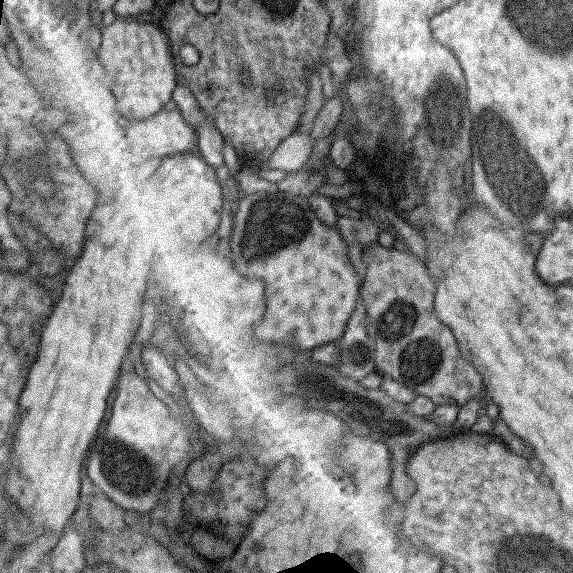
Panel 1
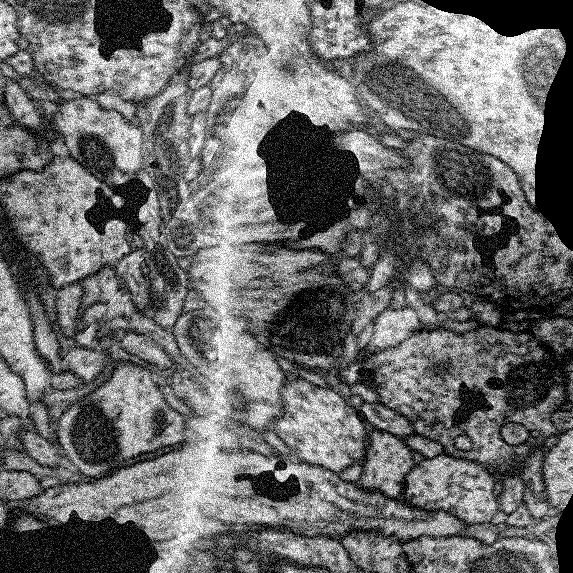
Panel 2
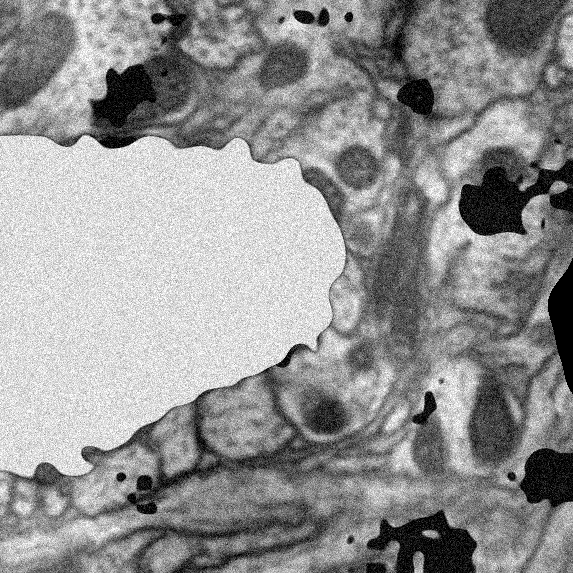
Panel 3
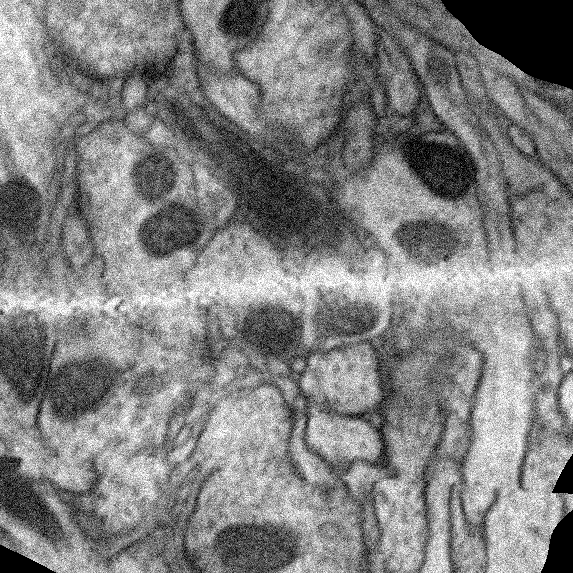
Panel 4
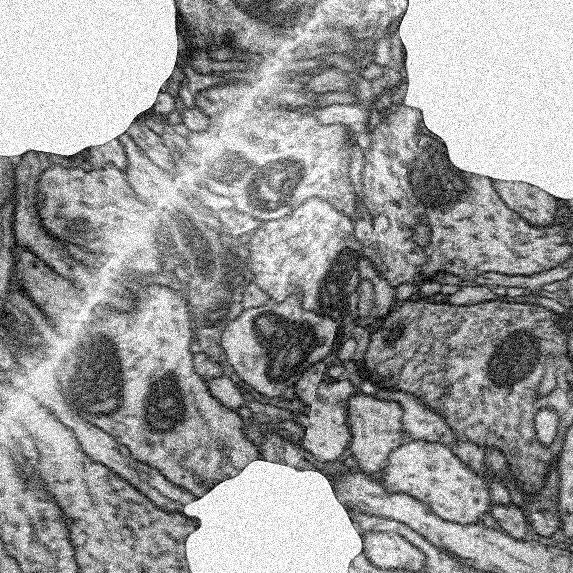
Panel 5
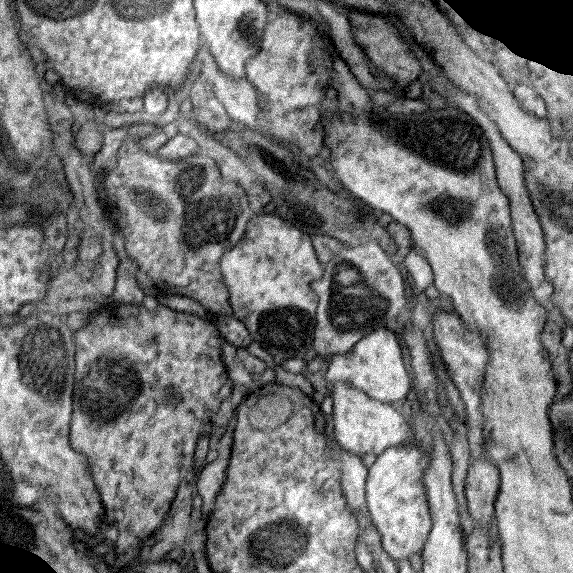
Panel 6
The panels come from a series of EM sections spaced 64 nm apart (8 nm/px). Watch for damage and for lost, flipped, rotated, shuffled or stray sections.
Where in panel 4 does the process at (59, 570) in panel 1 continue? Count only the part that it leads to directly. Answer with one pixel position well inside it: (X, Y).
(522, 140)

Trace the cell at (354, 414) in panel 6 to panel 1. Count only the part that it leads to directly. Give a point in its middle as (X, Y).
(161, 134)

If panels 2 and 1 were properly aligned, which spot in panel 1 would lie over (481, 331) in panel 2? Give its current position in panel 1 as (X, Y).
(318, 66)

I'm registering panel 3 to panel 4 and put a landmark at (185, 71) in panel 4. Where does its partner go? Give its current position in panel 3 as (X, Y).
(436, 132)

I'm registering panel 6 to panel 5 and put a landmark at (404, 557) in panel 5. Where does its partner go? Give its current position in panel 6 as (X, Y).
(482, 496)

